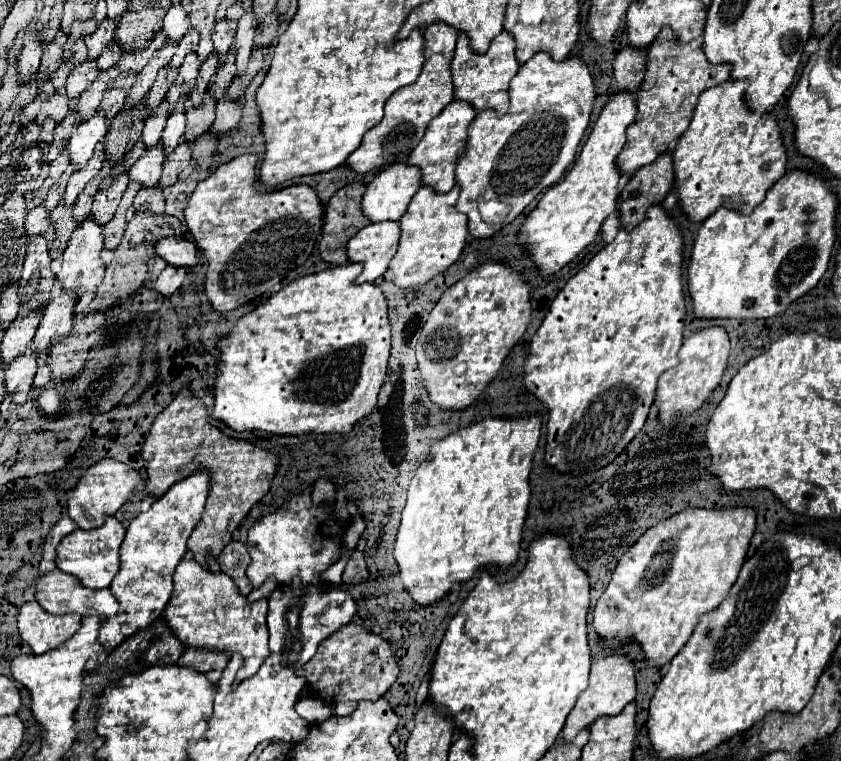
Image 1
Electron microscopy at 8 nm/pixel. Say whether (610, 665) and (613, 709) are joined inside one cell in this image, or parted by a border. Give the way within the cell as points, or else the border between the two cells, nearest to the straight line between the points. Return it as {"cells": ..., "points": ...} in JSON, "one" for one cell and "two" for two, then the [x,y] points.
{"cells":"one","points":[[609,709]]}

